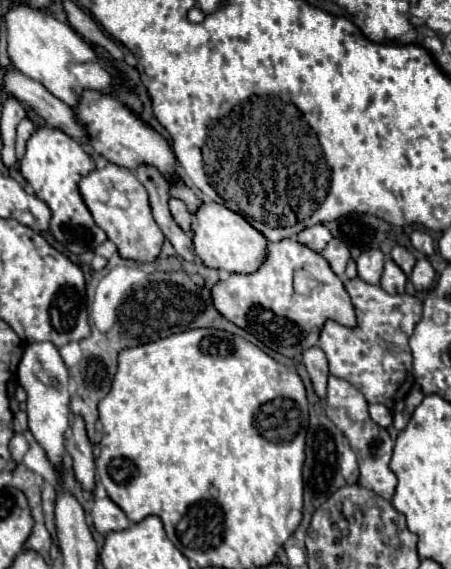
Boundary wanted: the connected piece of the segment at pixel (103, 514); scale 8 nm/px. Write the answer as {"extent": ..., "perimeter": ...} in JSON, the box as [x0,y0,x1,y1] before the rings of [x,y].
{"extent":[90,498,130,534],"perimeter":[[[98,498],[94,502],[90,516],[92,516],[94,528],[100,534],[120,532],[120,530],[126,530],[130,526],[130,520],[126,518],[126,514],[110,498]]]}

